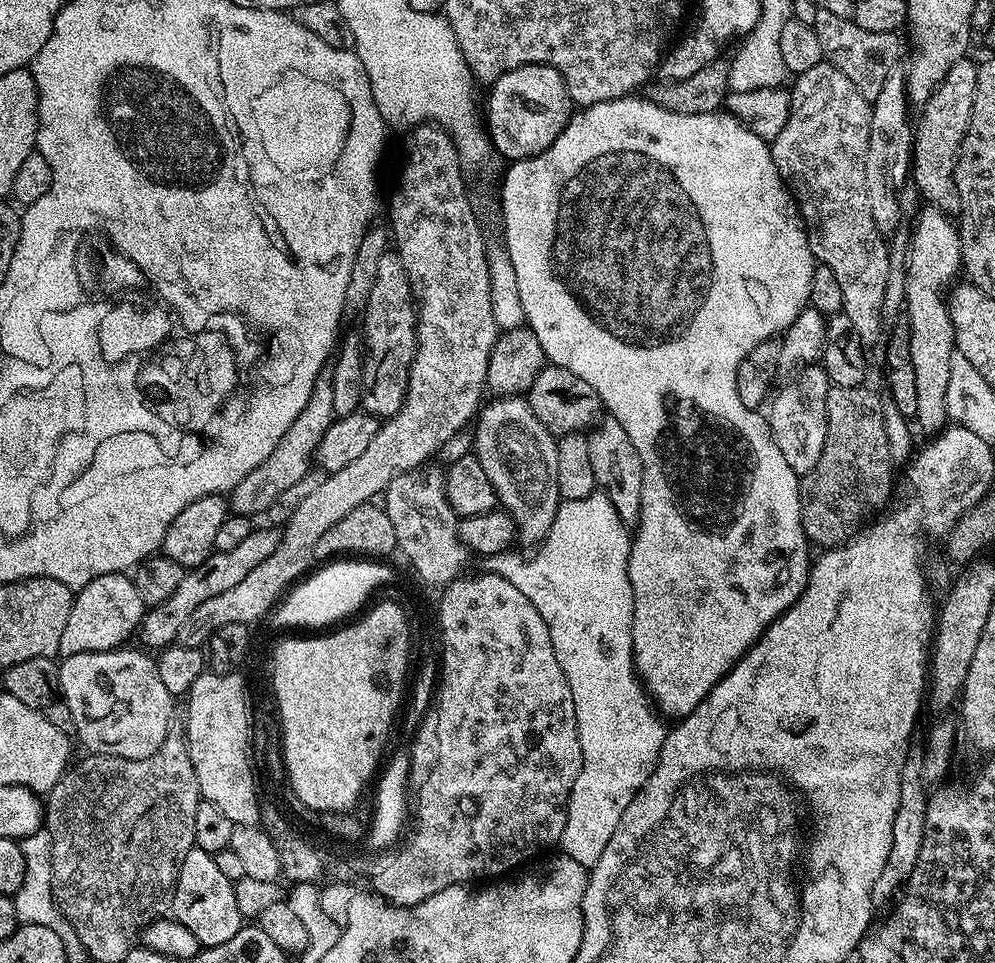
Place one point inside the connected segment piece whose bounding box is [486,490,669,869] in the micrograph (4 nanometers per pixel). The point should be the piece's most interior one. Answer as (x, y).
(579, 581)

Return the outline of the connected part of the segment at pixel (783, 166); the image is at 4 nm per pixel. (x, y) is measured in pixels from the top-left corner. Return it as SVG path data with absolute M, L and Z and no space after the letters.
M827 62L810 66L810 70L799 73L791 84L792 112L779 141L771 145L772 161L780 171L780 177L788 185L800 215L804 217L808 245L813 257L834 270L834 278L838 278L838 286L842 286L843 311L846 318L850 318L850 326L854 326L863 344L872 346L876 335L884 328L882 298L886 298L886 274L890 274L890 258L889 241L874 226L874 218L868 205L868 191L864 185L864 159L872 117L870 103L855 89L853 82L845 74Z

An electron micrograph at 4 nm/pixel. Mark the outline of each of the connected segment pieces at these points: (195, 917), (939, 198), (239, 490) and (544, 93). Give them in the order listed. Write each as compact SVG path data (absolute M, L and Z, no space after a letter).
M192 848L186 854L179 870L178 882L170 898L170 912L173 919L186 926L203 947L228 942L244 927L244 917L235 901L234 882L220 873L215 855L201 848Z
M965 58L963 60L959 60L958 62L954 62L954 66L950 66L950 70L946 74L946 78L942 78L942 82L938 87L934 90L934 94L931 96L929 100L924 103L922 106L922 111L924 112L920 116L920 121L915 121L914 124L914 135L912 137L912 159L910 161L910 180L911 183L915 184L919 195L921 197L924 196L929 205L933 208L940 208L943 212L949 214L956 214L960 211L960 199L958 198L958 190L956 189L956 183L954 182L954 178L952 175L954 174L954 170L956 169L956 157L960 155L960 143L964 140L964 135L966 134L966 130L968 129L968 119L970 118L970 110L974 106L974 90L976 89L976 85L978 83L978 68L974 63L973 65L970 62L971 59Z
M321 378L312 387L312 393L302 414L298 414L298 418L294 420L294 426L290 426L290 430L280 440L280 445L276 447L274 454L270 454L270 458L266 458L266 462L262 462L262 466L250 470L250 474L246 474L246 478L242 478L242 482L238 482L238 486L232 488L230 493L231 511L237 516L251 518L256 516L255 512L267 513L271 503L280 494L285 493L290 486L301 481L302 477L313 467L318 442L322 442L322 434L332 425L333 419L332 381L328 378Z
M531 64L530 66L518 66L502 78L495 80L487 89L488 92L488 122L486 118L486 131L491 147L495 155L505 156L505 161L525 160L531 156L544 152L562 134L562 130L568 125L568 119L572 116L574 105L570 94L566 90L566 82L558 70L554 70L545 64Z

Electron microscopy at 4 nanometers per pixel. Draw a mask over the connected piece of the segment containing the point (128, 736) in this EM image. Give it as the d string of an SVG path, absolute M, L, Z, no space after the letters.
M121 646L112 649L110 652L83 652L73 656L65 656L59 661L60 694L66 702L66 706L70 706L70 714L74 714L75 735L77 737L80 736L81 742L88 747L87 751L89 753L98 756L117 756L123 760L149 760L151 756L164 747L164 740L170 734L171 728L168 727L172 724L172 702L174 702L174 696L169 690L166 690L165 684L162 683L159 677L159 672L156 669L157 661L147 651L139 651L135 652L132 646Z

